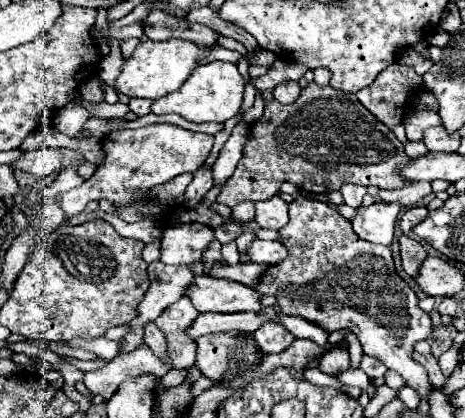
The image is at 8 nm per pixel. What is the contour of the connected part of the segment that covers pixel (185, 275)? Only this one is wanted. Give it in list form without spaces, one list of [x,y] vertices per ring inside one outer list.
[[[152,262],[148,266],[150,288],[144,294],[140,306],[136,306],[136,318],[128,322],[130,332],[124,334],[122,352],[132,352],[144,344],[144,326],[156,320],[168,304],[174,304],[184,290],[194,280],[188,266],[166,266],[162,262]]]

